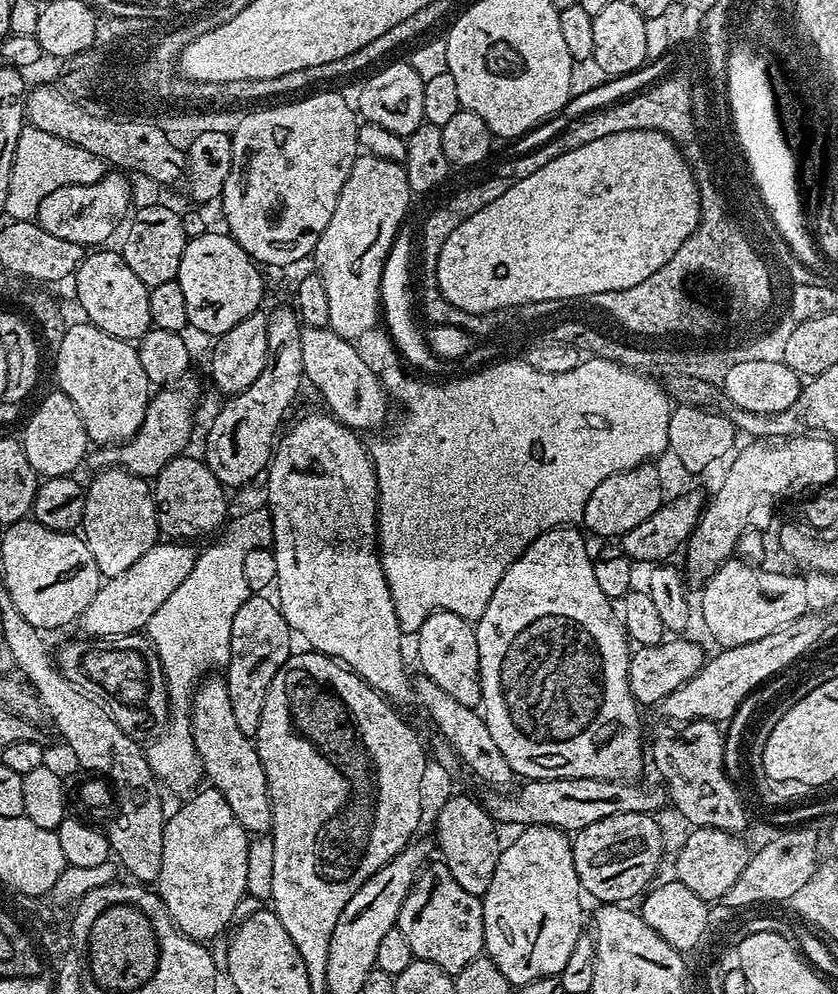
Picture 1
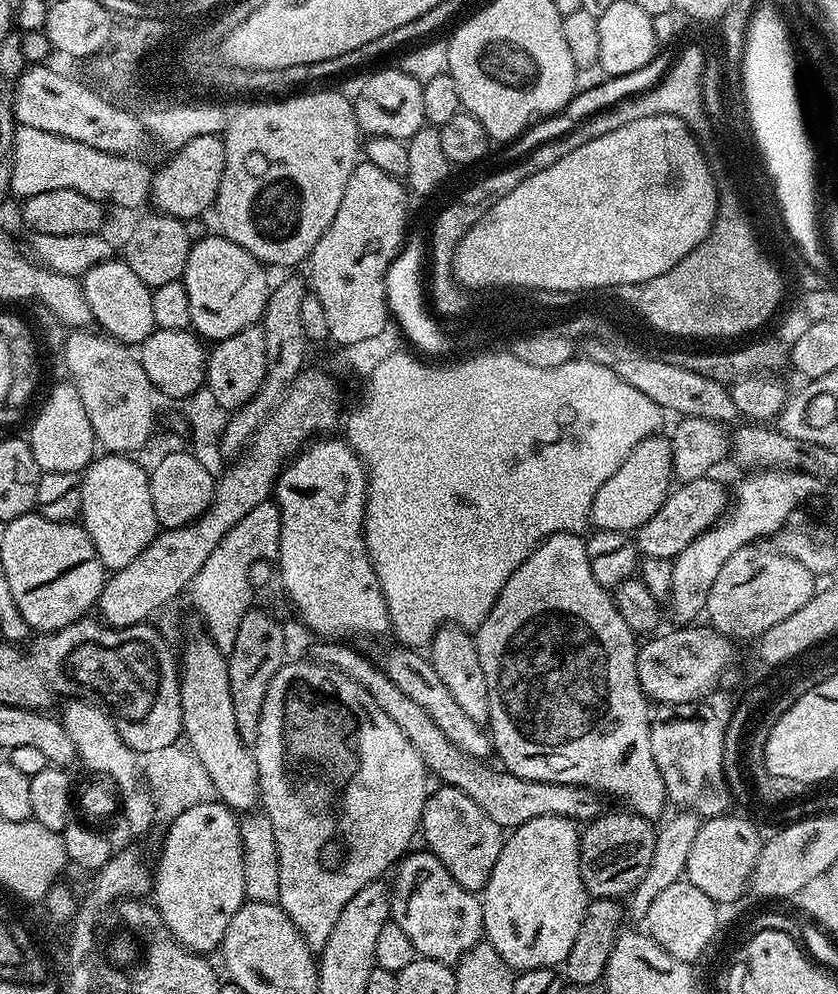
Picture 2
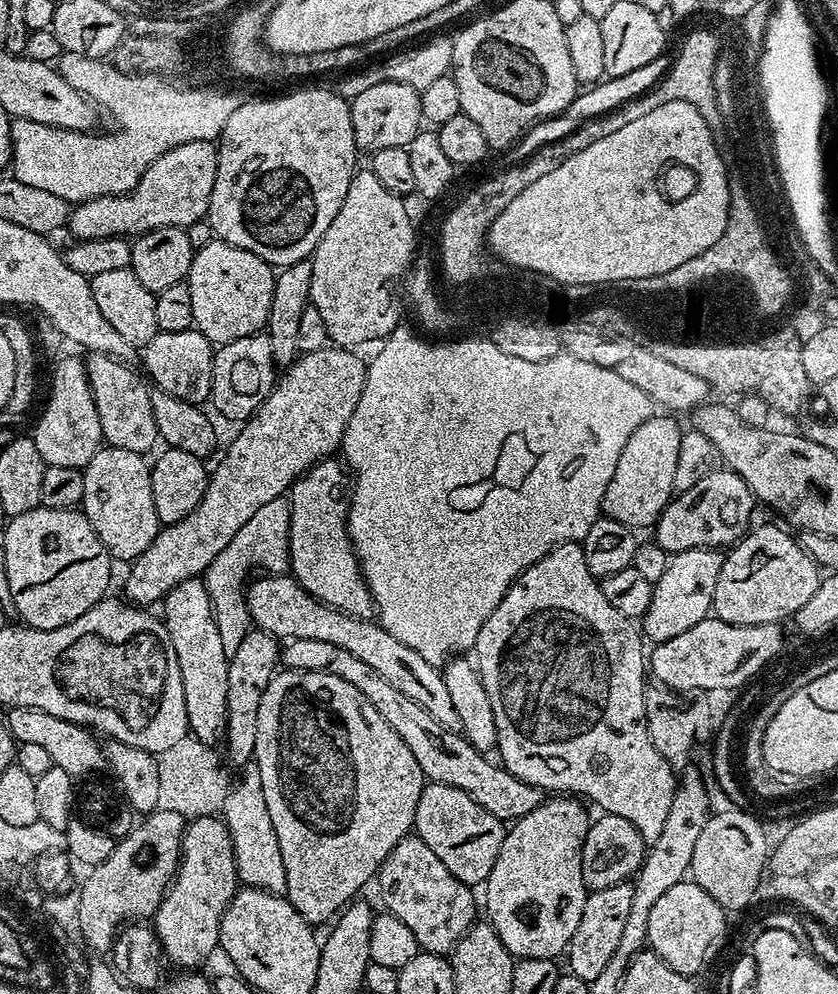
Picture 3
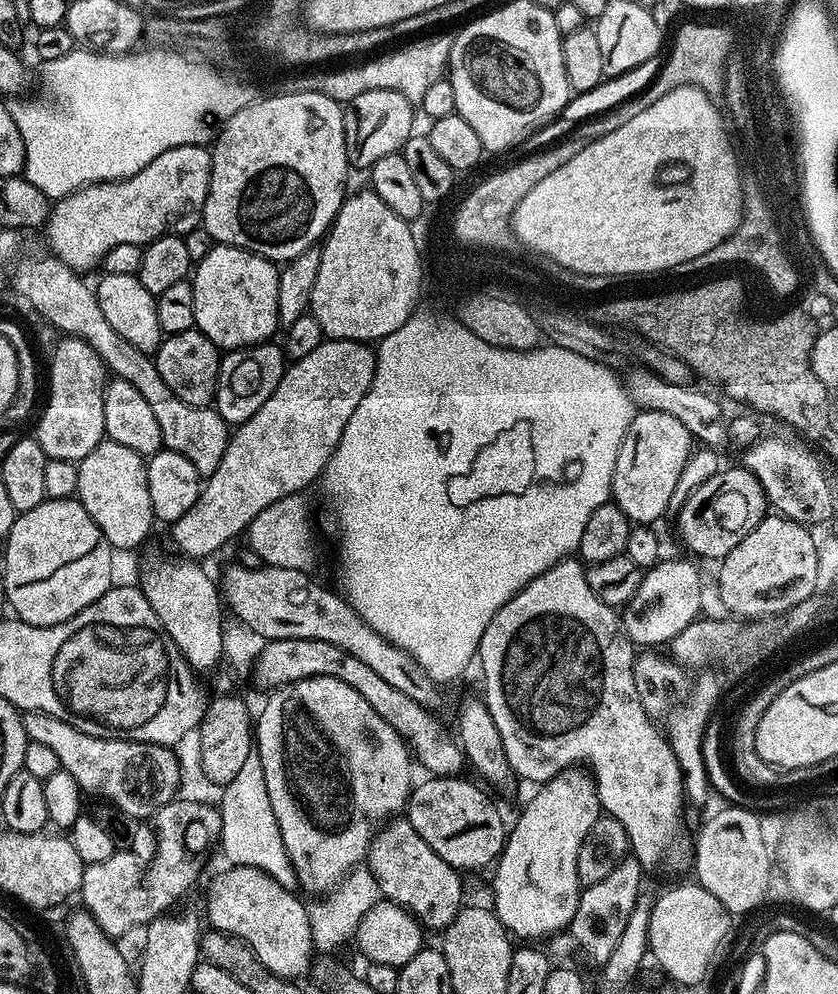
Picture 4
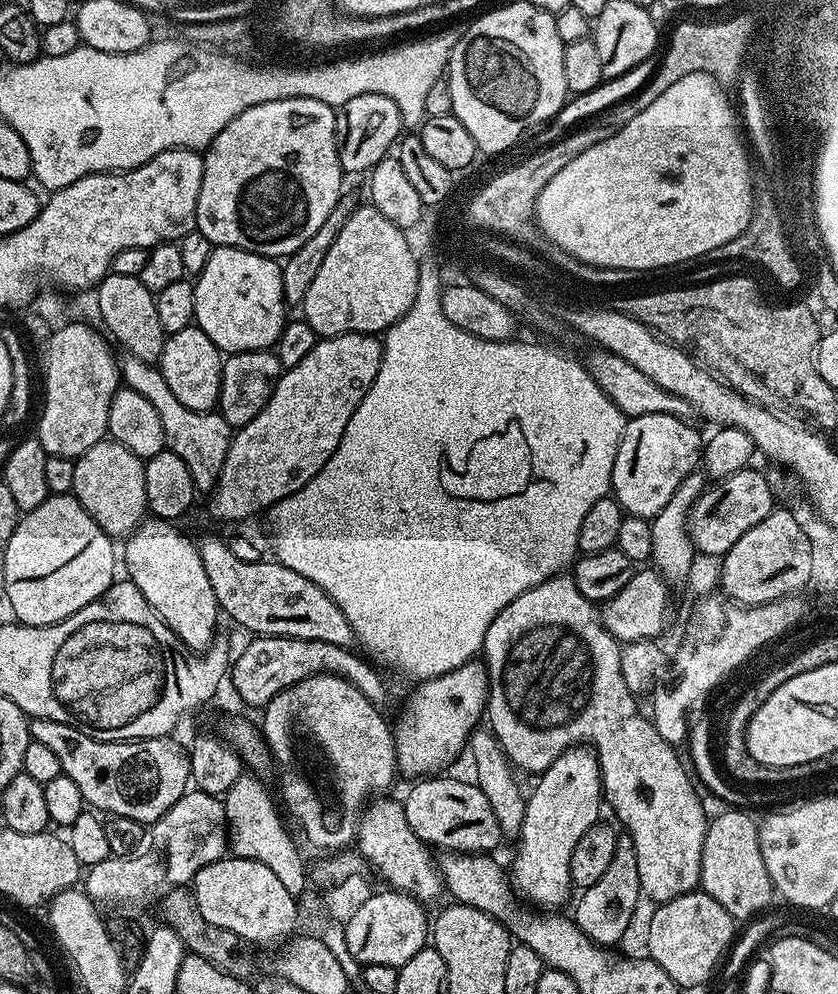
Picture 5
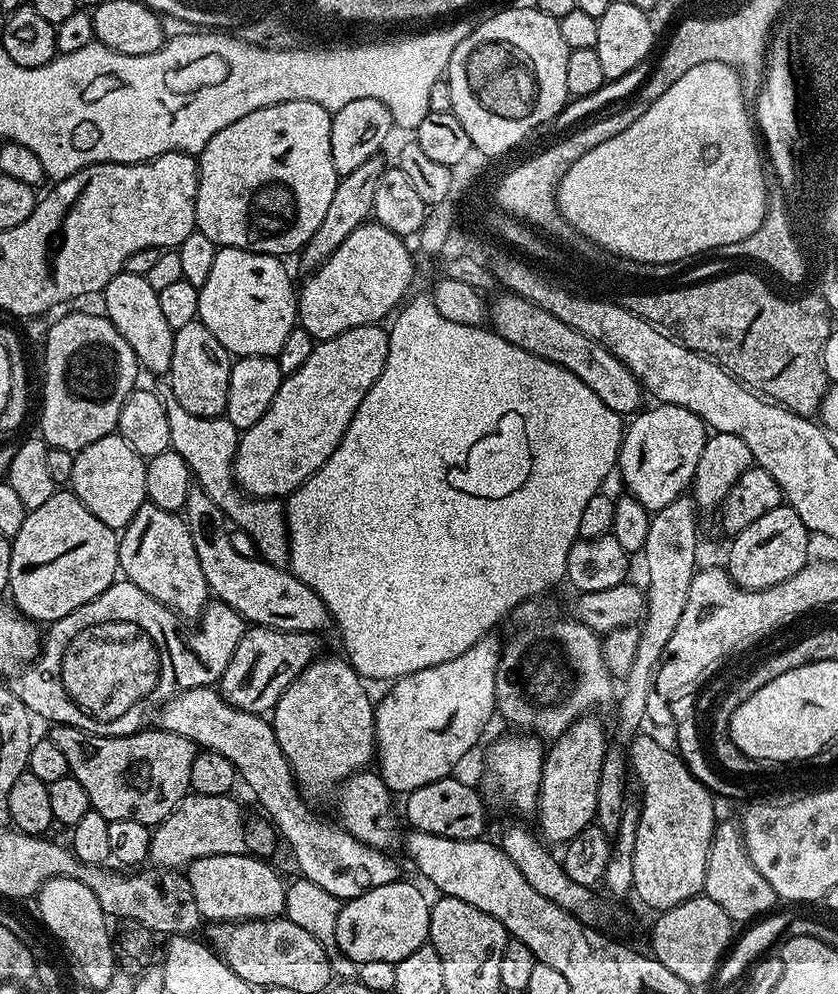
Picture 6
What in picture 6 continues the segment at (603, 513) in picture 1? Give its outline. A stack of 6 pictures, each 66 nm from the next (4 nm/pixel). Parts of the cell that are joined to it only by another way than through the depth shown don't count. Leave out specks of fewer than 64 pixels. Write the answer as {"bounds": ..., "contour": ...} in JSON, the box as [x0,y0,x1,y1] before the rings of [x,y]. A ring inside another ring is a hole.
{"bounds":[618,403,710,514],"contour":[[[661,403],[655,407],[645,407],[631,417],[632,424],[630,420],[624,429],[618,461],[618,476],[620,472],[628,487],[625,489],[651,514],[670,506],[693,487],[698,458],[702,458],[702,446],[710,435],[704,421],[689,408]]]}

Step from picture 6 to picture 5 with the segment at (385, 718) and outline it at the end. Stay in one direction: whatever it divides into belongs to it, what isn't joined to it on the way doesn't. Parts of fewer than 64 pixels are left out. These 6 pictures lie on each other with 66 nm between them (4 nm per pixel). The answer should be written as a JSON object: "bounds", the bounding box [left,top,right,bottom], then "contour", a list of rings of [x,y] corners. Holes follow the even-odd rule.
{"bounds":[394,662,488,778],"contour":[[[469,662],[450,670],[433,680],[421,680],[416,689],[408,696],[404,704],[404,713],[394,720],[394,741],[396,744],[396,767],[411,778],[424,778],[429,774],[440,774],[447,764],[456,760],[459,752],[463,753],[468,746],[468,739],[476,731],[486,712],[488,703],[488,669],[483,663]]]}

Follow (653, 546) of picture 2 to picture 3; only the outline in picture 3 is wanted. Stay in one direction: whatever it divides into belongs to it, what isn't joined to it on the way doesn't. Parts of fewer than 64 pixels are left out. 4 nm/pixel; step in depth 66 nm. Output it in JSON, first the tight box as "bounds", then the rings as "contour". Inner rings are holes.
{"bounds":[654,471,758,554],"contour":[[[714,471],[691,486],[690,490],[673,495],[654,525],[654,543],[669,554],[695,548],[727,549],[749,531],[753,523],[752,511],[756,507],[758,501],[750,486],[746,486],[736,472]]]}

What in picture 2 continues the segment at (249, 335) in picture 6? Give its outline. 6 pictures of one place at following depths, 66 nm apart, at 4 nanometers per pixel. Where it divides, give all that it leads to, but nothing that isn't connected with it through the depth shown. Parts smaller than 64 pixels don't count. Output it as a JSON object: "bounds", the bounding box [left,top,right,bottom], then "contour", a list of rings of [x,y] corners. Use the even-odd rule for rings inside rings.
{"bounds":[182,234,270,342],"contour":[[[210,234],[204,240],[195,241],[182,277],[186,294],[190,294],[192,328],[205,341],[215,342],[259,325],[270,291],[264,272],[267,272],[265,265],[222,234]]]}

